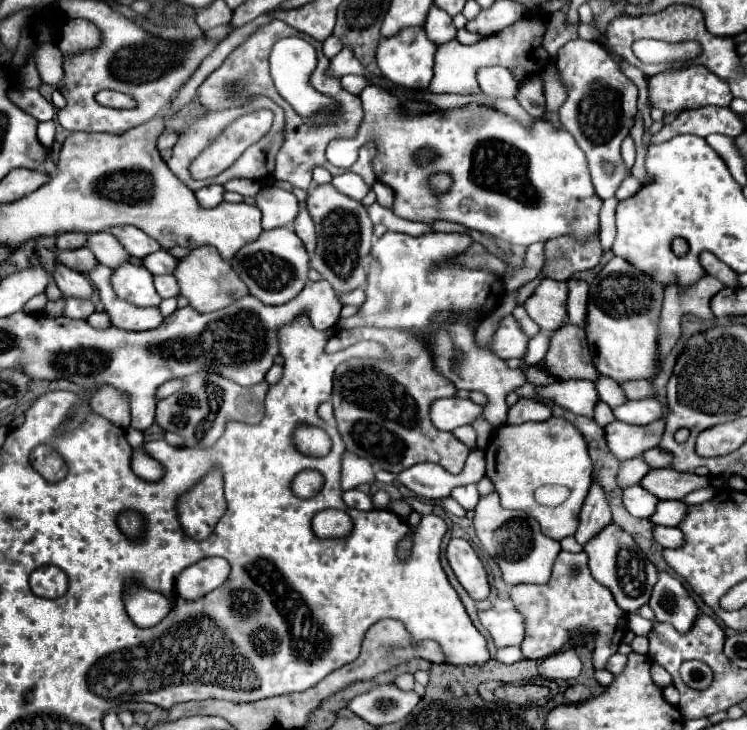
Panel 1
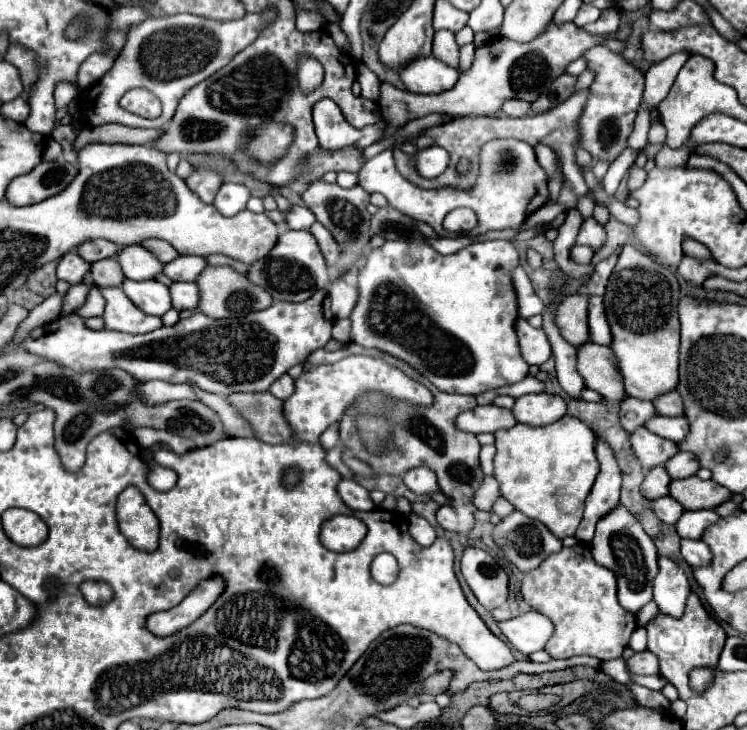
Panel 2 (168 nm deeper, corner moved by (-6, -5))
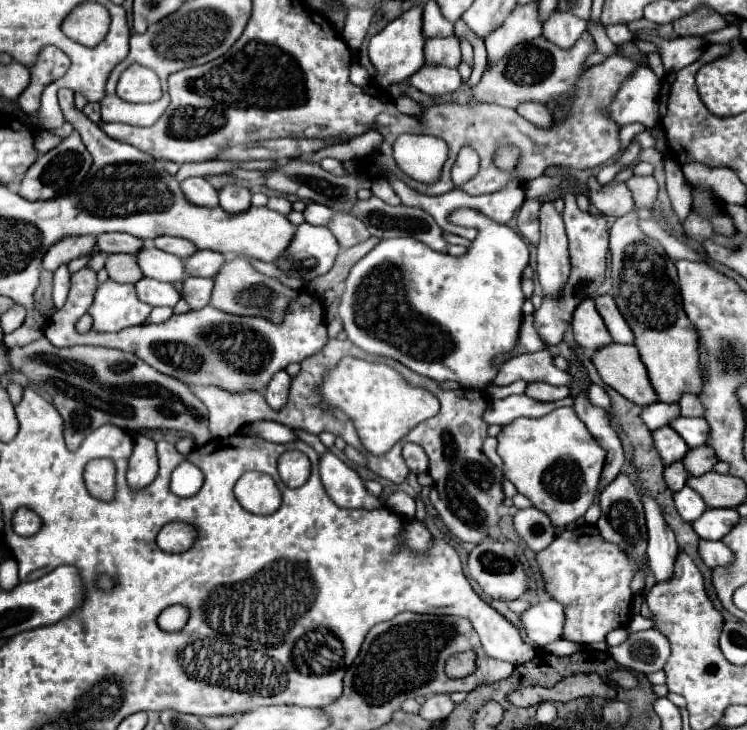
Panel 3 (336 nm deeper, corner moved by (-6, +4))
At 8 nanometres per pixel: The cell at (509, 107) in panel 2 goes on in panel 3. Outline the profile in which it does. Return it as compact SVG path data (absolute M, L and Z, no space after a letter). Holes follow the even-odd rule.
M519 103L519 107L515 109L521 117L525 117L527 121L535 123L537 127L549 127L551 125L551 115L547 111L547 107L543 107L541 103Z

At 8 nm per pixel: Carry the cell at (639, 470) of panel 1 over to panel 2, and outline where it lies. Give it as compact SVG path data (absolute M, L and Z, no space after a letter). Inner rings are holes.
M663 466L653 468L647 472L645 480L643 480L643 496L647 496L649 500L657 500L669 494L669 484L671 478L667 474L667 470Z

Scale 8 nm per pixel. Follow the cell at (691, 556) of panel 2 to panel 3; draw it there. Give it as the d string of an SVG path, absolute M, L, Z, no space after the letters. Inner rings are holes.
M701 539L699 541L699 557L707 567L719 567L719 565L729 565L731 563L731 551L725 543L711 543Z

